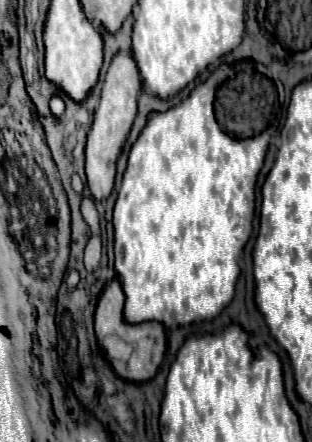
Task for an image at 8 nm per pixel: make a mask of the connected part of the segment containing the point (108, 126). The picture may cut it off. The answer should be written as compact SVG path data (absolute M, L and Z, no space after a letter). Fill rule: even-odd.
M117 52L113 56L113 62L107 70L103 90L101 90L101 102L95 110L95 120L87 136L87 162L85 162L85 174L87 184L91 188L91 194L97 200L103 200L113 190L115 180L115 162L119 156L119 150L125 144L125 138L131 130L131 124L137 116L137 98L141 92L141 76L137 70L137 64L131 56L131 52Z

